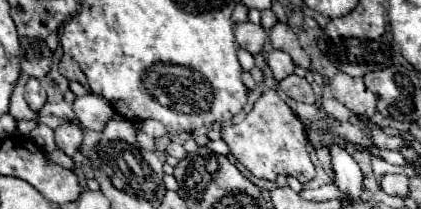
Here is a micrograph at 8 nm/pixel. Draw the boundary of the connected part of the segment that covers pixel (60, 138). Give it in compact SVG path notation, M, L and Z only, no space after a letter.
M67 123L67 125L61 125L55 129L55 143L69 157L75 155L75 151L81 145L81 139L83 139L81 127L75 123Z

